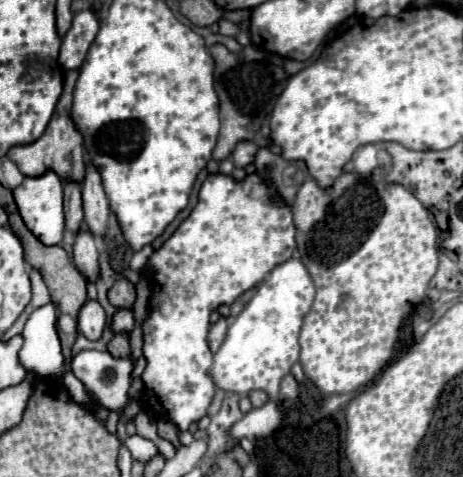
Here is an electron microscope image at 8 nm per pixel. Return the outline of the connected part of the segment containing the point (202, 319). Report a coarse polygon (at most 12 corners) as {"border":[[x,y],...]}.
{"border":[[257,172],[209,174],[145,270],[139,404],[179,430],[215,396],[209,316],[295,252]]}

